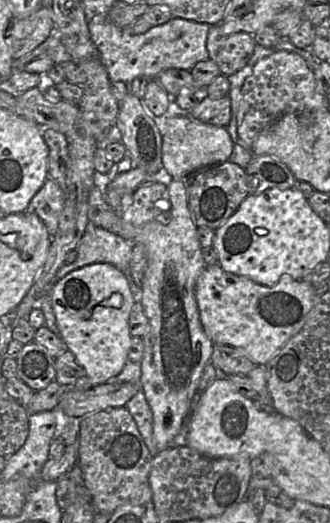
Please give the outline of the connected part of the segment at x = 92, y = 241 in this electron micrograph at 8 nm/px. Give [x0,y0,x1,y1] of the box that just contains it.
[53,221,132,285]

